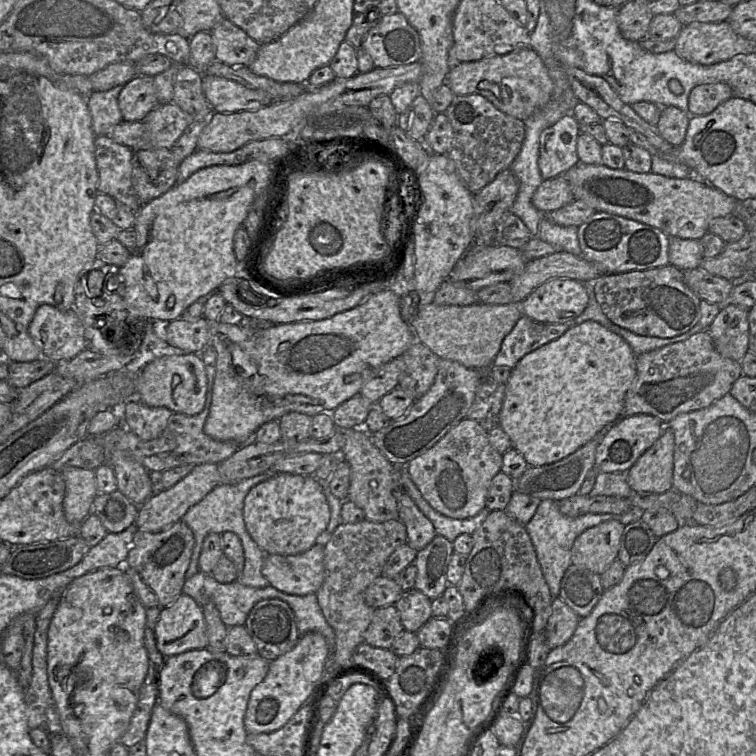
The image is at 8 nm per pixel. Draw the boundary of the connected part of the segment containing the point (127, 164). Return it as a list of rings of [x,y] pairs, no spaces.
[[[109,135],[96,136],[95,158],[99,174],[98,193],[107,194],[120,201],[137,215],[142,207],[132,186],[132,167],[134,151],[129,147],[115,142]]]

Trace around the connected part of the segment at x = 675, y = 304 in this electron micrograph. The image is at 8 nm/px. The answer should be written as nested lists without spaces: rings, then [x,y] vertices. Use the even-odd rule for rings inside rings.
[[[670,264],[648,270],[601,275],[593,281],[593,286],[595,298],[609,320],[641,336],[671,338],[687,332],[700,320],[701,299],[684,282],[683,271]]]

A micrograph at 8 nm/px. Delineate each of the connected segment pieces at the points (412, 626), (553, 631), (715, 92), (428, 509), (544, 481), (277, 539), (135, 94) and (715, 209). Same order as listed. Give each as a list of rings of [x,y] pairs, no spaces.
[[[415,588],[404,591],[394,604],[404,629],[417,633],[433,617],[431,603],[432,600]]]
[[[558,596],[553,598],[552,612],[545,629],[549,648],[560,647],[573,636],[580,617]]]
[[[726,83],[701,84],[690,92],[689,114],[694,116],[708,115],[721,103],[732,97],[733,91]]]
[[[400,467],[400,483],[418,509],[432,522],[436,534],[453,542],[460,534],[472,535],[488,517],[490,510],[485,507],[477,515],[467,519],[453,519],[434,510],[424,499],[409,476],[406,467]]]
[[[607,425],[591,441],[562,460],[538,467],[529,466],[521,477],[514,480],[514,491],[537,497],[540,500],[551,499],[554,501],[578,494],[588,473],[595,467],[597,447],[612,426]]]
[[[276,473],[254,486],[244,499],[247,531],[265,554],[297,555],[312,548],[326,530],[331,510],[314,475]]]
[[[136,76],[127,82],[118,96],[118,106],[123,121],[142,121],[150,111],[158,106],[154,78]]]
[[[577,163],[563,175],[569,182],[574,198],[582,200],[595,211],[613,213],[633,219],[660,229],[670,237],[700,240],[707,232],[710,222],[727,215],[737,216],[738,200],[712,187],[696,177],[696,179],[677,179],[648,173],[635,173],[624,169],[612,169],[603,164]]]

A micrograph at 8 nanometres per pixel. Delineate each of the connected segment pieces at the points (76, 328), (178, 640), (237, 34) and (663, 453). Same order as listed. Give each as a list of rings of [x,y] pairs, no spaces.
[[[41,305],[35,311],[30,322],[29,334],[40,348],[43,358],[54,363],[71,359],[88,347],[83,324],[74,307],[73,309],[63,311],[51,305]]]
[[[183,593],[161,609],[153,630],[157,648],[166,658],[208,646],[201,606]]]
[[[223,17],[210,31],[216,60],[230,66],[250,66],[261,45],[244,30]]]
[[[664,426],[660,438],[645,451],[627,472],[627,482],[635,492],[664,493],[673,489],[674,432]]]

